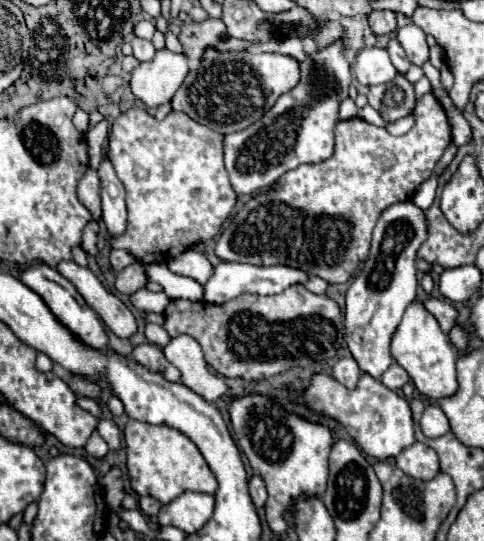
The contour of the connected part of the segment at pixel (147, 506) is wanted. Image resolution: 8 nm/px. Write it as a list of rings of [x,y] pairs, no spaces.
[[[142,496],[142,498],[140,498],[140,510],[142,510],[144,514],[156,516],[160,508],[162,508],[162,504],[160,504],[158,500],[154,500],[152,496]]]

